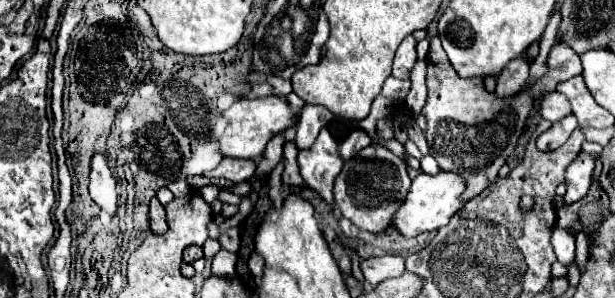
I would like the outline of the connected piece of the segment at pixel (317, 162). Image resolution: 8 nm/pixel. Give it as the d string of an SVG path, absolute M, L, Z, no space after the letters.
M323 128L315 140L315 144L307 150L299 150L297 154L299 172L307 186L317 190L323 200L335 208L333 202L333 180L341 172L343 162L337 154L337 140L331 136L327 128Z

